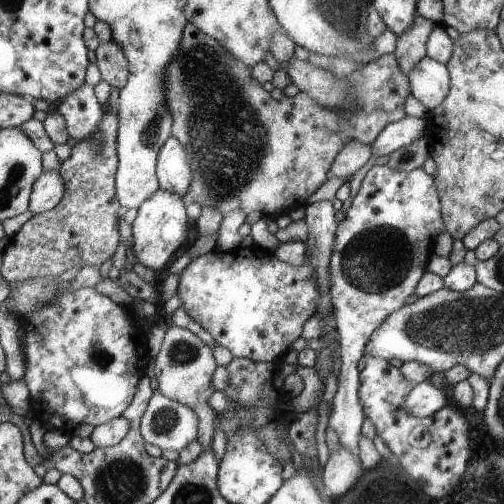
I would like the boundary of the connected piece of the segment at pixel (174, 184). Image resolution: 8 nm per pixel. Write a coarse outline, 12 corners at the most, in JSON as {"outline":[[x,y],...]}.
{"outline":[[174,135],[159,152],[160,188],[186,196],[192,164]]}

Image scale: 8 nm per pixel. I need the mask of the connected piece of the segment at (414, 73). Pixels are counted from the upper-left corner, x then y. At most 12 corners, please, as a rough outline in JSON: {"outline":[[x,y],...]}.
{"outline":[[424,56],[407,73],[431,111],[448,96],[445,64]]}

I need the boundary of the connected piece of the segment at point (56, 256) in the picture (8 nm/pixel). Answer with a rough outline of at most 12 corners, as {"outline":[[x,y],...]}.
{"outline":[[109,110],[68,186],[4,250],[9,281],[102,266],[118,250],[122,121]]}

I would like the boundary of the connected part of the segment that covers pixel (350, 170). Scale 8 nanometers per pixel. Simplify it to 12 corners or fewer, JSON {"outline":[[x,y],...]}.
{"outline":[[349,140],[336,155],[328,178],[350,178],[368,162],[371,148]]}

